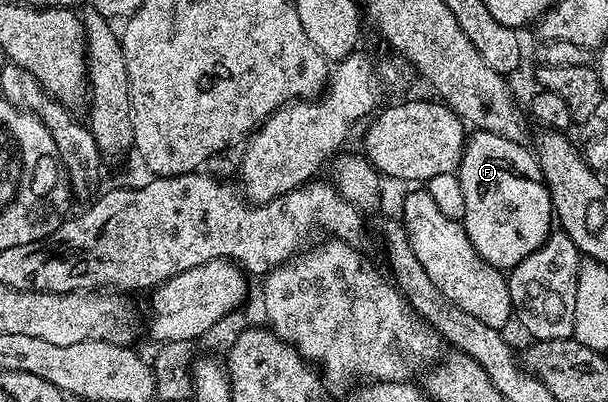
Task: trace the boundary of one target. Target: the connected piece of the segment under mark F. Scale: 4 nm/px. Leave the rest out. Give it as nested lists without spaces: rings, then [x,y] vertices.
[[[475,131],[474,134],[466,140],[463,148],[463,159],[459,162],[457,174],[461,181],[461,193],[465,193],[465,217],[461,221],[463,228],[467,230],[469,241],[473,245],[473,249],[477,249],[477,253],[481,253],[481,257],[485,261],[489,261],[489,265],[500,269],[510,269],[516,267],[521,261],[525,261],[525,257],[529,253],[533,253],[533,249],[540,247],[547,236],[553,230],[553,212],[551,210],[551,195],[547,192],[547,185],[543,182],[543,174],[539,172],[539,162],[535,160],[534,154],[524,144],[514,143],[505,137],[497,137],[497,133],[489,133],[488,131]]]

